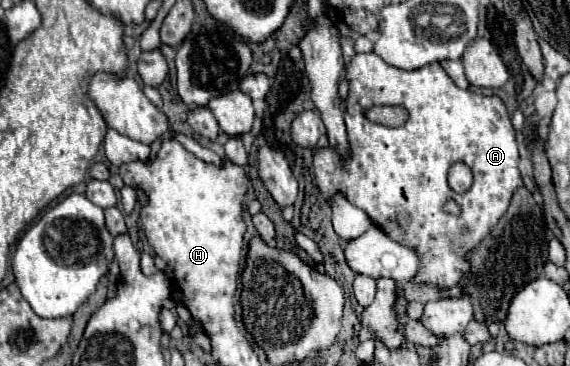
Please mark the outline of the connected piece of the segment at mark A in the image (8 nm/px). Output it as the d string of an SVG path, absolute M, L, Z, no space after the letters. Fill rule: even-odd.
M355 54L347 66L349 98L345 108L345 124L349 136L349 158L341 158L339 152L327 148L317 148L313 154L313 170L317 186L325 200L331 204L335 194L343 194L353 206L361 208L371 222L381 228L389 238L417 250L421 258L421 270L417 270L417 286L429 284L435 288L455 286L465 272L469 272L467 252L471 252L499 222L507 212L513 192L523 184L519 174L519 146L515 138L513 124L509 120L507 108L499 96L481 96L471 90L461 90L445 74L439 62L423 66L421 70L397 70L389 66L377 54ZM373 106L405 106L409 120L401 128L389 128L373 124L365 118L365 110ZM455 162L465 162L473 170L471 190L457 194L447 184L447 170ZM453 198L461 206L459 216L443 212L443 204Z

